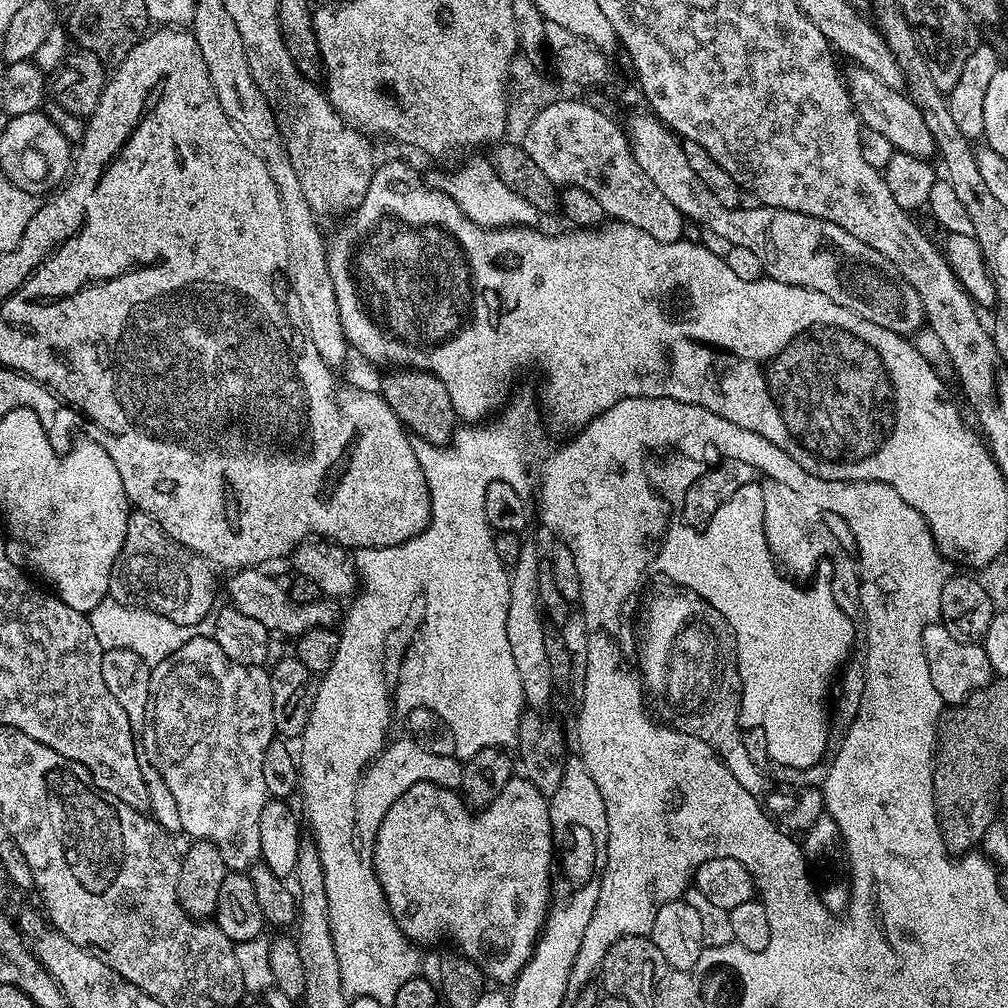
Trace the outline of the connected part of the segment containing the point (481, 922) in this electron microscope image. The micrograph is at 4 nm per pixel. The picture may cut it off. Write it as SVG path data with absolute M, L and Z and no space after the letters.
M513 778L510 782L506 782L498 798L494 798L494 802L476 811L469 807L463 795L455 787L433 784L431 780L423 780L410 786L410 790L406 790L406 794L402 794L402 798L398 798L398 802L390 806L390 810L386 810L386 818L382 818L382 826L378 826L376 845L372 851L372 865L378 882L382 886L382 894L402 934L417 946L436 944L445 936L446 939L456 943L455 951L459 955L466 957L467 960L473 960L484 971L489 981L497 980L498 983L504 984L500 986L511 985L536 948L536 942L540 939L540 934L544 930L544 922L548 918L548 906L552 899L554 845L552 843L552 822L548 813L549 803L549 797L540 793L525 778Z

